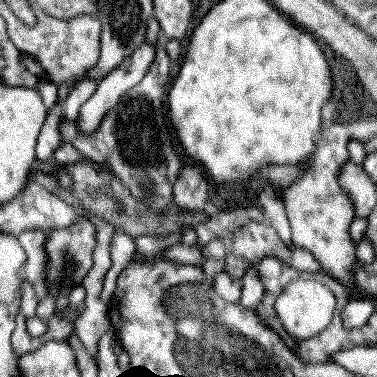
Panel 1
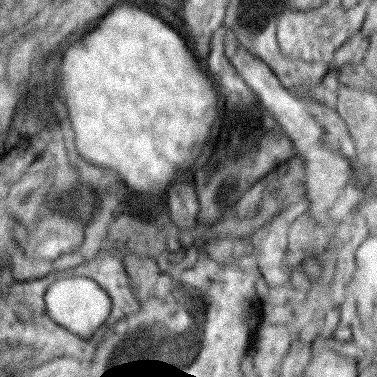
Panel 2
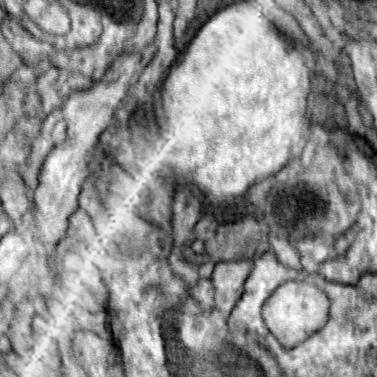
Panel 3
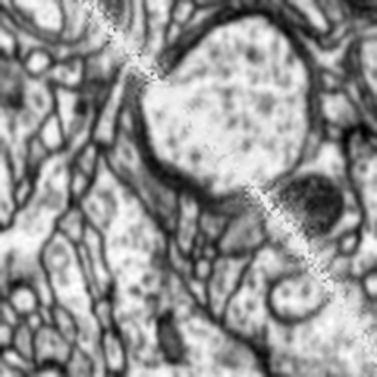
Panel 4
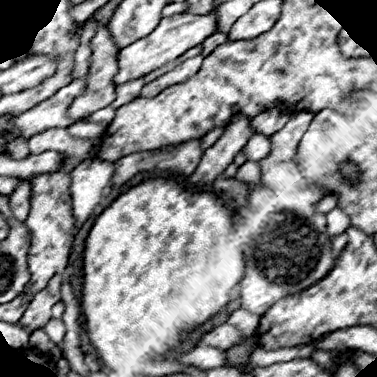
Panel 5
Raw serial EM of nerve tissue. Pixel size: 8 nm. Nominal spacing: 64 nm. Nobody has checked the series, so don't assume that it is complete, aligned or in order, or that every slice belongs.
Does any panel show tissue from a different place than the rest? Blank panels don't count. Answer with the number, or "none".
none

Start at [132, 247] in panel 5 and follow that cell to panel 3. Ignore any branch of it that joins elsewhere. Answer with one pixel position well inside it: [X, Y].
[230, 109]

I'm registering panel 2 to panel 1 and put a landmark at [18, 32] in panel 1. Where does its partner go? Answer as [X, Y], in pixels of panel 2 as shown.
[351, 23]

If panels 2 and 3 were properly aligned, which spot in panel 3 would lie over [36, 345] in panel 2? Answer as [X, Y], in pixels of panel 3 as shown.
[340, 351]

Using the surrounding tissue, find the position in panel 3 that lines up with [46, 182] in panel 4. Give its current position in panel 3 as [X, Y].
[54, 177]

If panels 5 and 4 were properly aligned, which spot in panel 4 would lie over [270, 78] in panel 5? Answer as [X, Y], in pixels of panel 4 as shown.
[162, 326]

